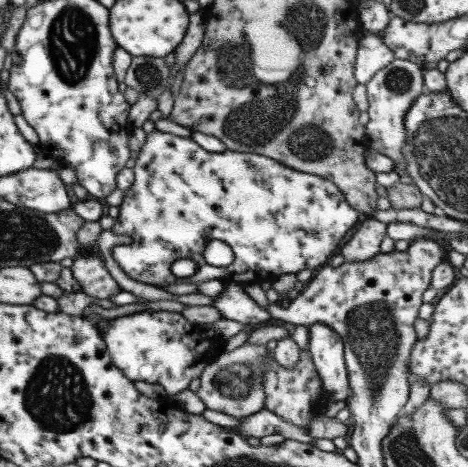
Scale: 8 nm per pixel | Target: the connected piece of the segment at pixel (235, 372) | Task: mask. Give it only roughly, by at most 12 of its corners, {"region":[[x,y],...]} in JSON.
{"region":[[266,345],[218,354],[200,376],[204,406],[241,419],[262,411]]}

